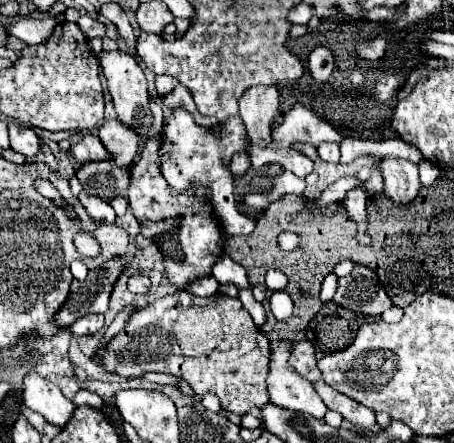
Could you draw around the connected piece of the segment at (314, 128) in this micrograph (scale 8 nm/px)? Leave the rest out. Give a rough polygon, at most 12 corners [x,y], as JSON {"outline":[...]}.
{"outline":[[294,105],[272,133],[314,147],[342,135],[304,105]]}

